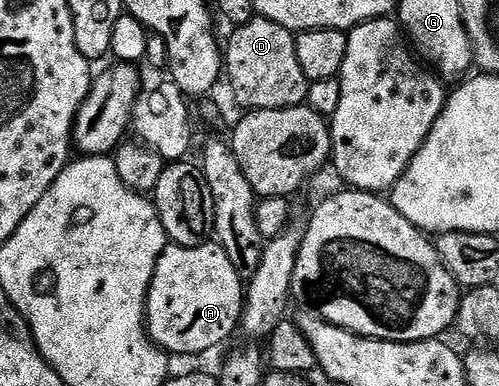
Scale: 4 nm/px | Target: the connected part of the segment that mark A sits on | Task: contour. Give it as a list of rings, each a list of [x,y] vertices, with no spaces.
[[[216,242],[196,244],[188,248],[182,244],[170,243],[157,259],[149,292],[145,296],[145,327],[149,339],[166,354],[197,356],[209,352],[221,344],[232,332],[238,331],[243,307],[243,276],[231,266],[231,258]]]

